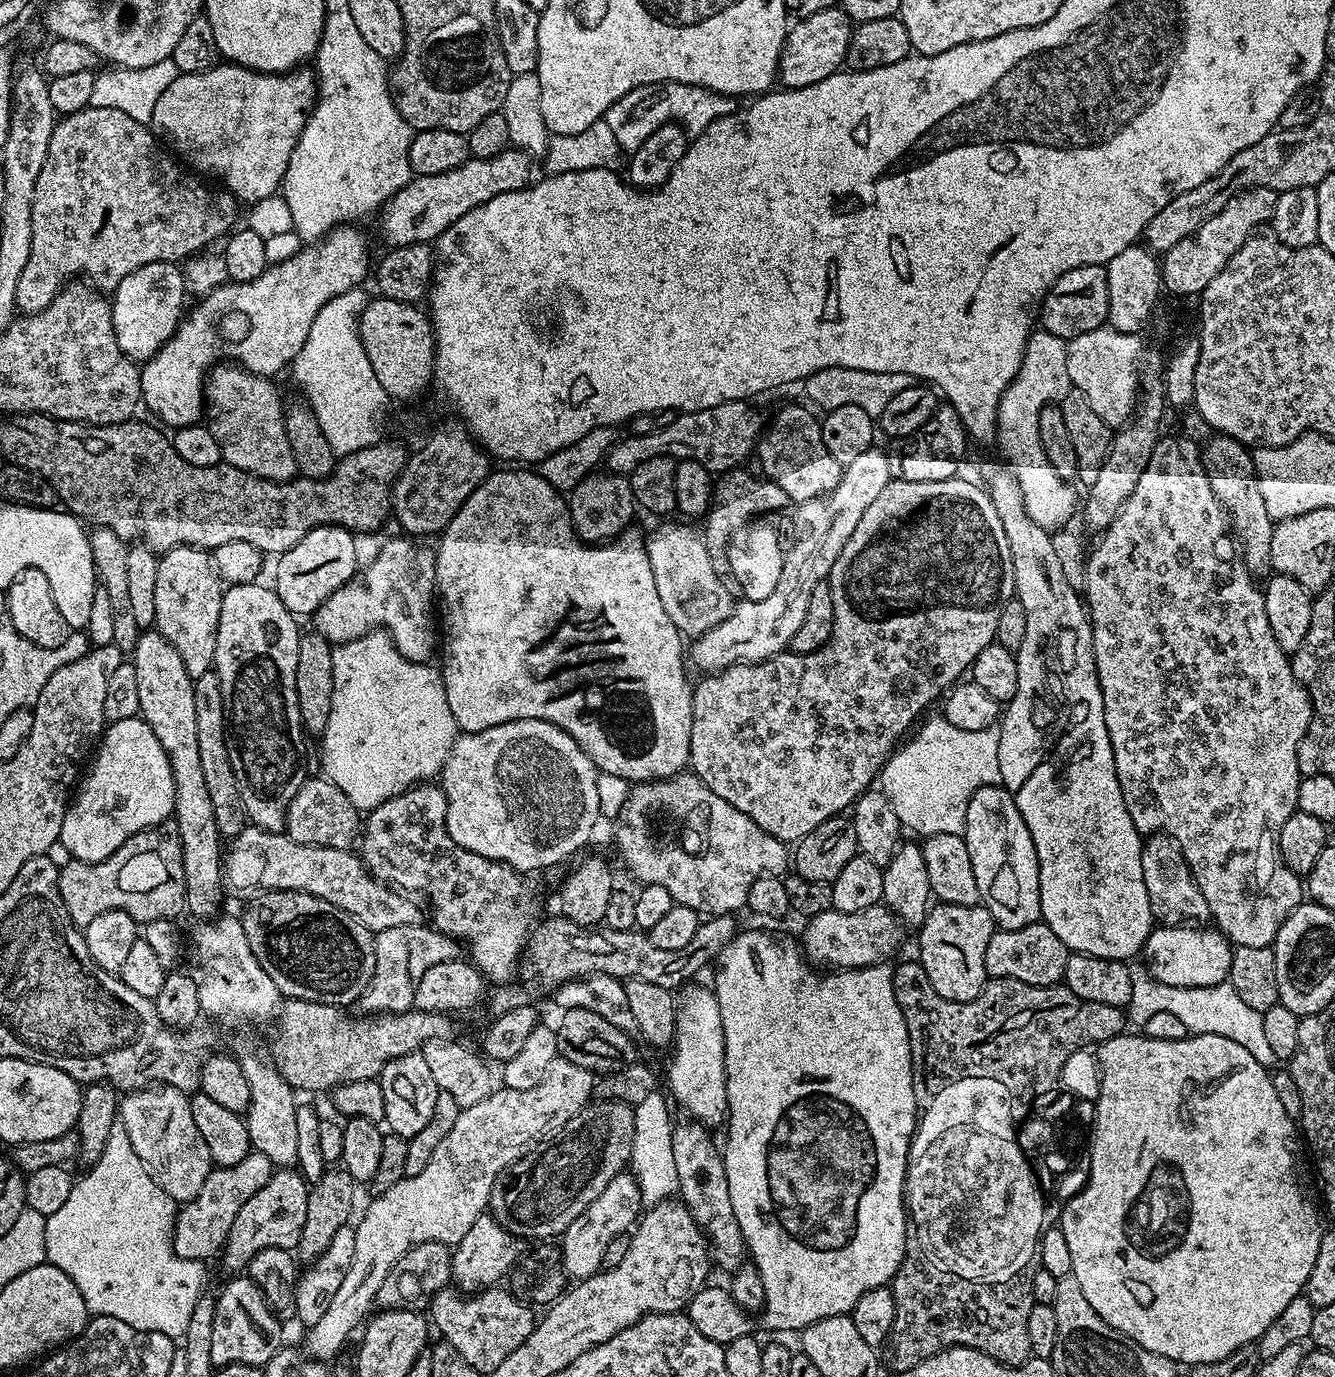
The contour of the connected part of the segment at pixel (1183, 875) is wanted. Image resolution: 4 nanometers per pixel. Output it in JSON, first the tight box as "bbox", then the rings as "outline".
{"bbox":[1142,834,1209,926],"outline":[[[1152,834],[1144,840],[1142,878],[1146,878],[1146,894],[1150,894],[1153,917],[1161,925],[1200,926],[1209,919],[1206,898],[1202,898],[1202,890],[1198,890],[1198,882],[1172,836]]]}

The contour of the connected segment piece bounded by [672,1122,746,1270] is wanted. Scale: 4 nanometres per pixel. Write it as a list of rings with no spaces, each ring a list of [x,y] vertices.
[[[699,1122],[677,1123],[672,1130],[674,1167],[678,1170],[676,1183],[679,1197],[692,1211],[692,1217],[704,1230],[710,1245],[710,1256],[727,1270],[735,1270],[745,1263],[746,1245],[744,1235],[734,1218],[734,1206],[730,1202],[730,1190],[726,1182],[724,1157],[718,1144],[712,1141],[713,1134]]]

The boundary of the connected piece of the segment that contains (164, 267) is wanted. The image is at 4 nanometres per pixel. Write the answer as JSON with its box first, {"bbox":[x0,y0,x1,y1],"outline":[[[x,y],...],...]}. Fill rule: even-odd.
{"bbox":[111,261,185,362],"outline":[[[173,261],[150,262],[134,274],[126,274],[111,293],[114,338],[118,346],[134,361],[146,362],[176,332],[176,327],[185,315],[183,271]]]}

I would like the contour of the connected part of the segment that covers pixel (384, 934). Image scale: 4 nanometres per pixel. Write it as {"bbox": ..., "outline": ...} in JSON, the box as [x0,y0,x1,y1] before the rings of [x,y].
{"bbox":[358,923,462,1014],"outline":[[[423,923],[390,926],[386,930],[375,933],[376,949],[374,950],[374,978],[364,995],[358,1001],[358,1008],[364,1014],[395,1014],[407,1012],[412,1008],[414,994],[418,990],[418,982],[430,966],[438,966],[438,962],[457,959],[462,948],[452,937],[436,931]]]}

